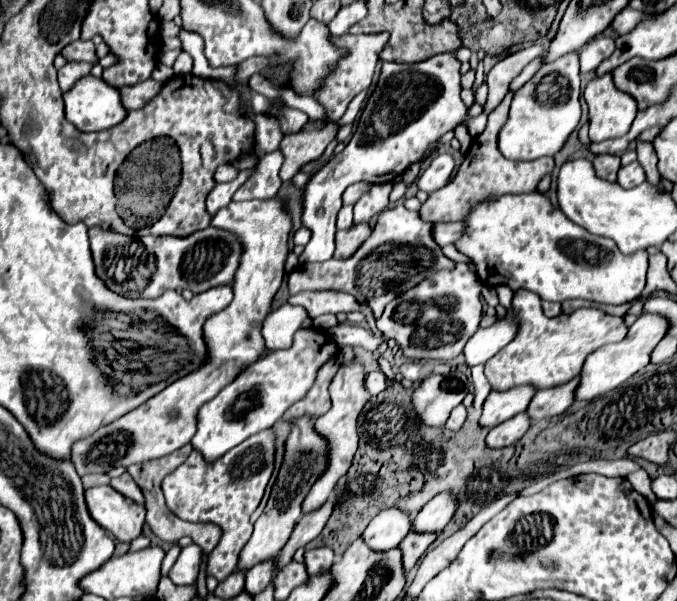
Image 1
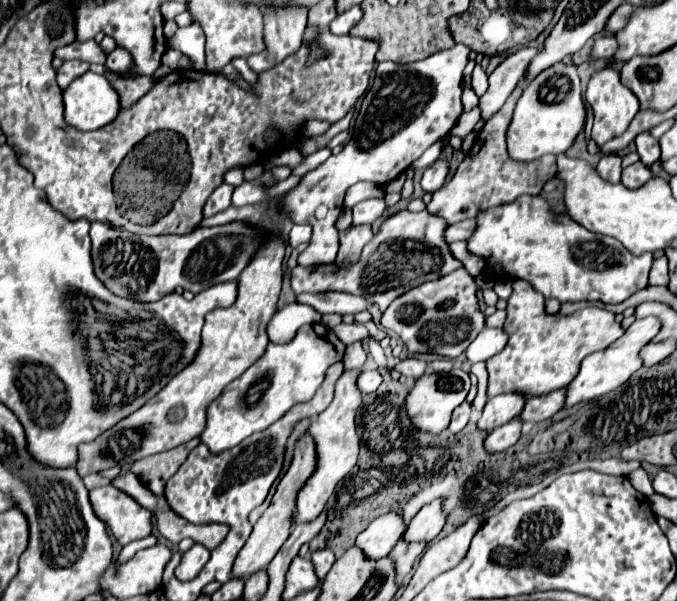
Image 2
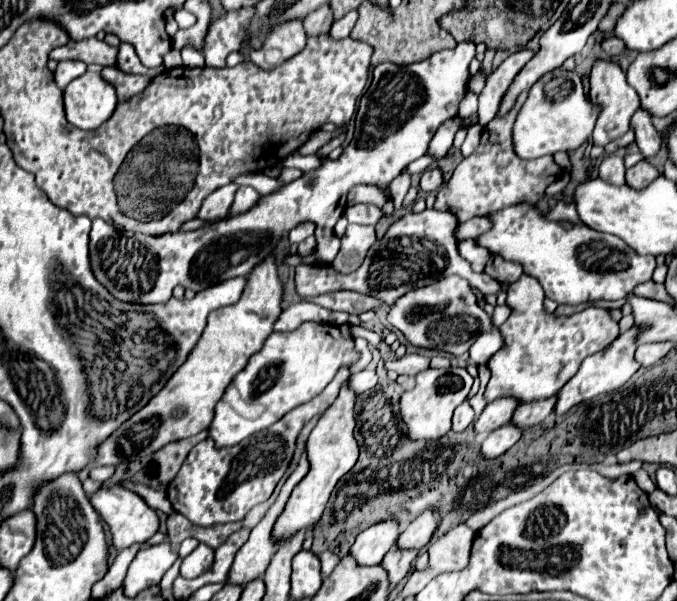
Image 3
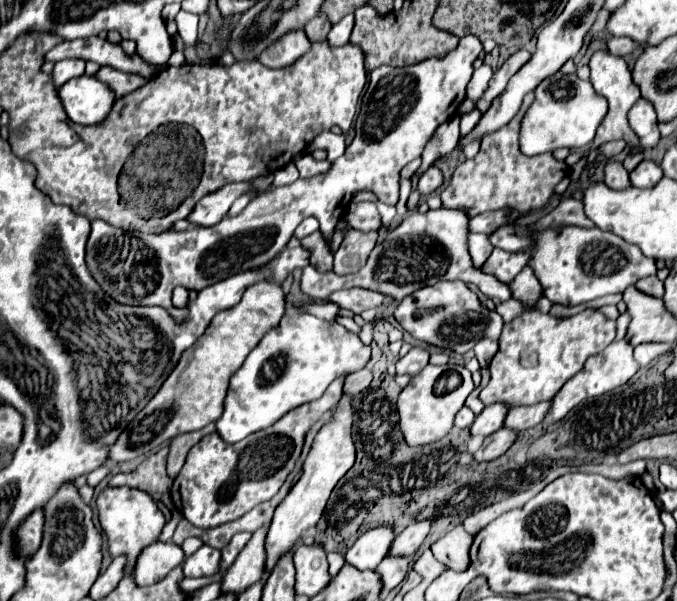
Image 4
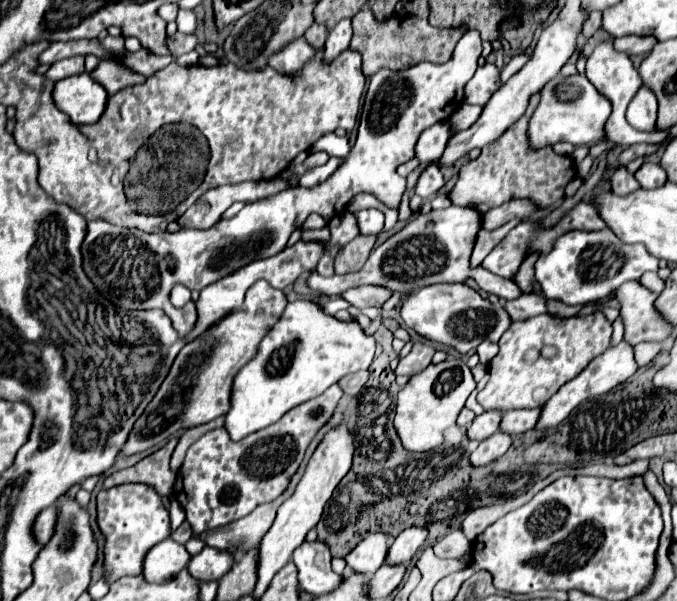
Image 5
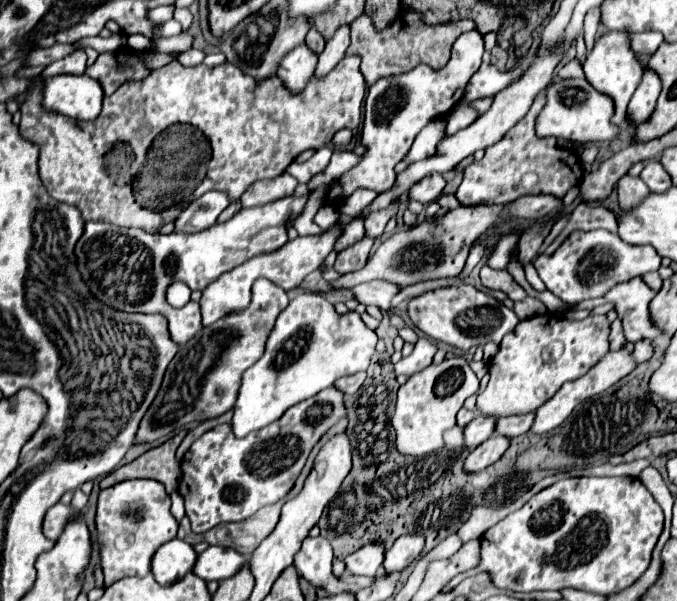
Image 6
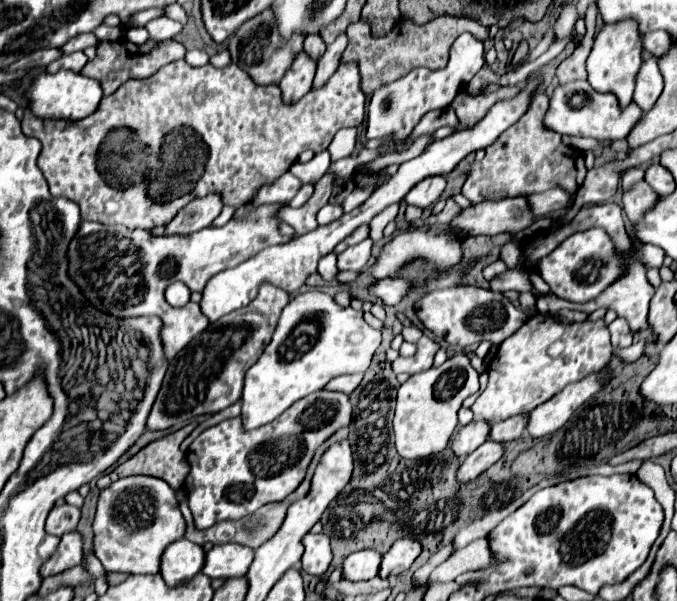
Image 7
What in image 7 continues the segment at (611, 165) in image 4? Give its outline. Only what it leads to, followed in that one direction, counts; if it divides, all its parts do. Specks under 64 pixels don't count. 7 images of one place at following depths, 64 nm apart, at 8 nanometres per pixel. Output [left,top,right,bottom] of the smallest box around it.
[622,182,660,224]

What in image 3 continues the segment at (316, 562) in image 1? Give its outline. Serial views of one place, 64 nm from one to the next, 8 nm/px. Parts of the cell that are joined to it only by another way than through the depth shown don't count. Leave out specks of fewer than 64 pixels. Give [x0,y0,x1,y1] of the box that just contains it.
[320,552,340,576]

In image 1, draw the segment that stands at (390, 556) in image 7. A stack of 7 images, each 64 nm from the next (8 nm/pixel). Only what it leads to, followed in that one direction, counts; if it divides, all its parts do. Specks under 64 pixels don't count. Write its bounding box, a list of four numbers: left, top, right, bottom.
[412,492,456,532]

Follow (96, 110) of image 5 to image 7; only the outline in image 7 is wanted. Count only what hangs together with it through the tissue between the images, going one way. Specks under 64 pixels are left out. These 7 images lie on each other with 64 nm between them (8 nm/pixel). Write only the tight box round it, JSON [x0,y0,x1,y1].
[24,70,102,120]

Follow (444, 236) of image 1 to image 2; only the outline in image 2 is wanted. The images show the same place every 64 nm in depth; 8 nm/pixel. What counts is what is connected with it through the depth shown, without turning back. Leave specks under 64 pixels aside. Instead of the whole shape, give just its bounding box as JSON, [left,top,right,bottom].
[446,218,476,242]

